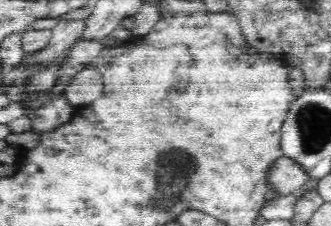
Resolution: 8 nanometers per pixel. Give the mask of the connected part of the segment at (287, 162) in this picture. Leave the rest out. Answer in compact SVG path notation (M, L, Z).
M286 156L276 158L268 168L266 168L267 190L271 194L271 198L284 198L290 196L292 192L296 192L308 182L309 178L300 167Z

